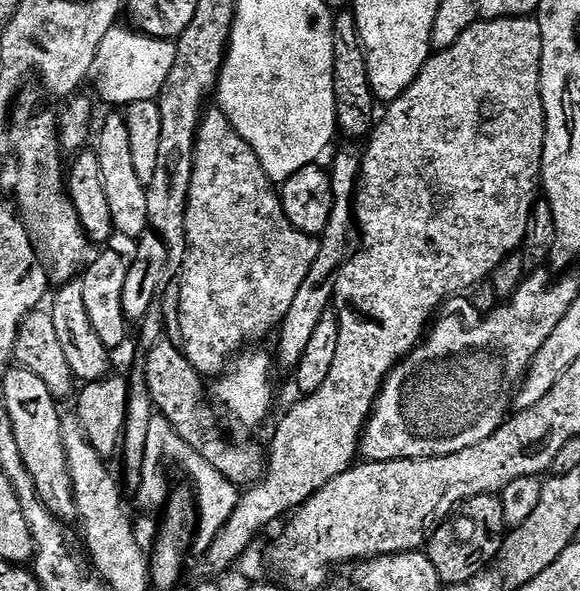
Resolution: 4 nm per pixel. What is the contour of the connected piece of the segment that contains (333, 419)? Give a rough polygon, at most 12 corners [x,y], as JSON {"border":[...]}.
{"border":[[478,20],[375,123],[338,352],[202,556],[358,458],[384,379],[528,236],[542,28]]}

